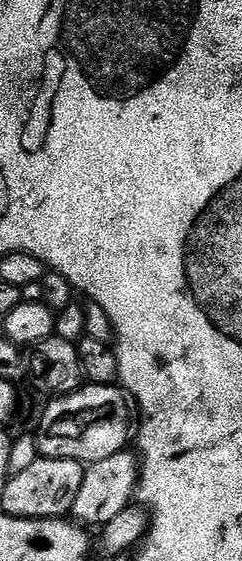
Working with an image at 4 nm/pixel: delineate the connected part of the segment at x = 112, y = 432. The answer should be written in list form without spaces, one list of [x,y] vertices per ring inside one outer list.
[[[105,383],[83,385],[72,395],[61,395],[48,403],[51,404],[39,419],[39,431],[34,432],[42,458],[72,459],[86,465],[105,461],[105,457],[113,457],[113,453],[124,450],[130,439],[132,442],[133,407],[118,386]]]

